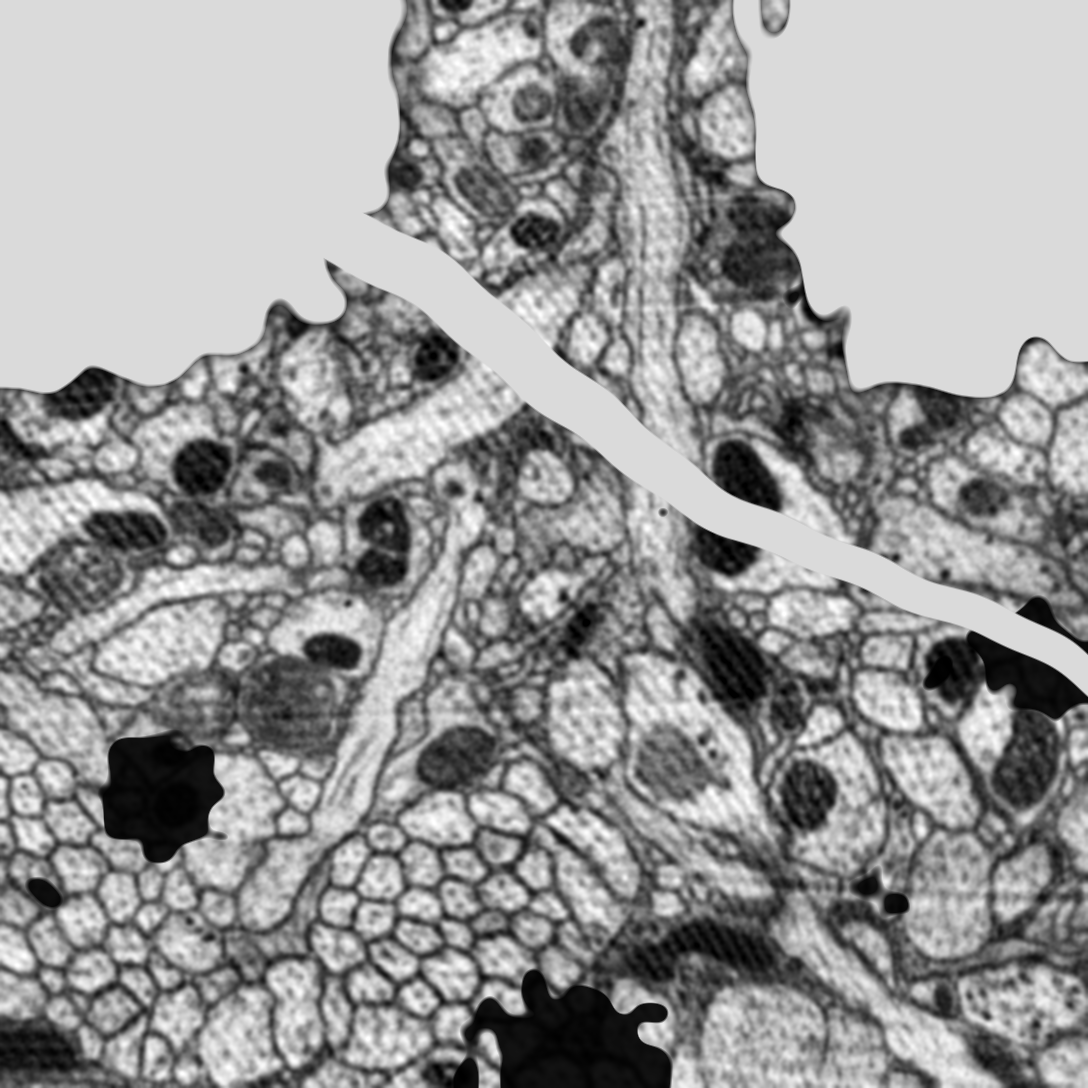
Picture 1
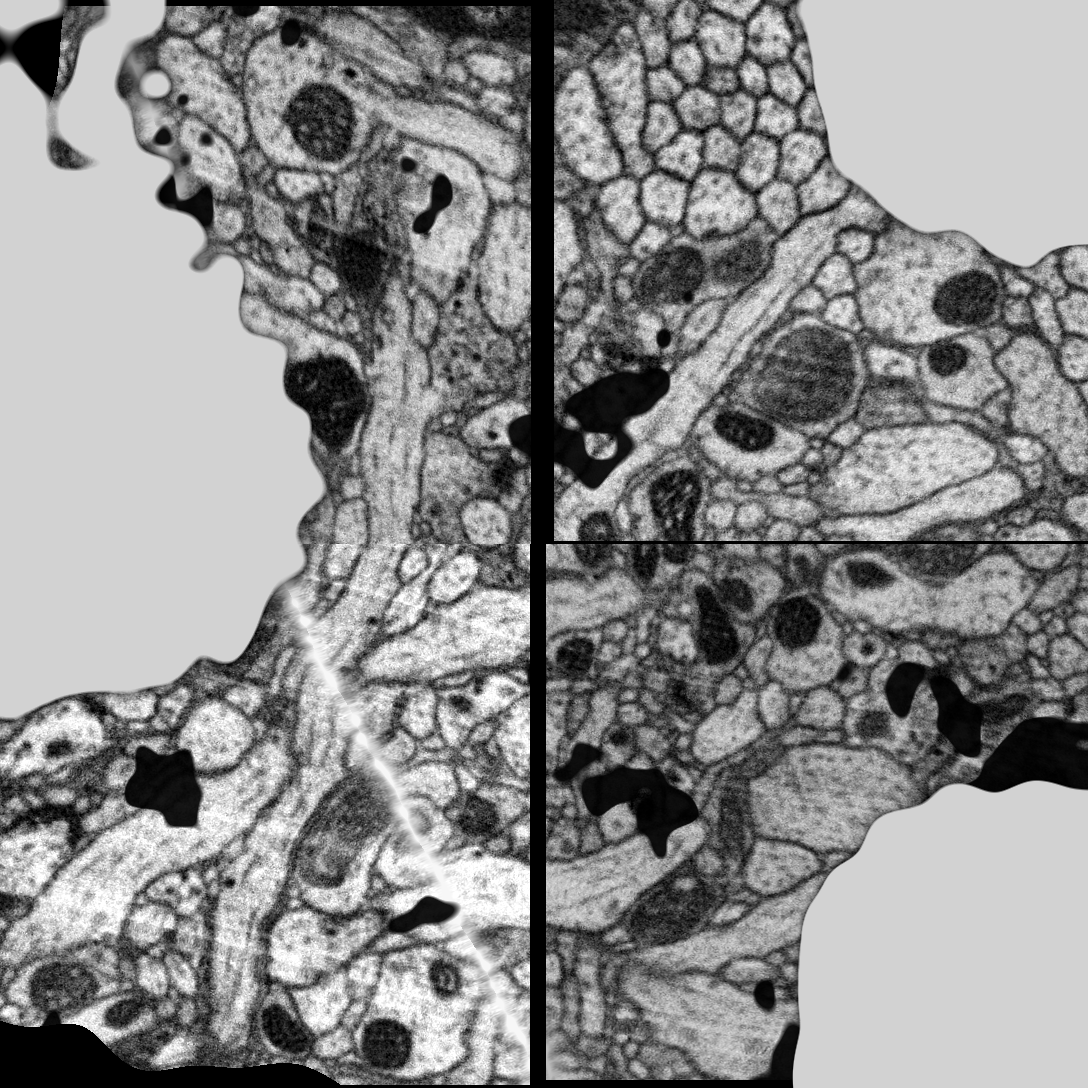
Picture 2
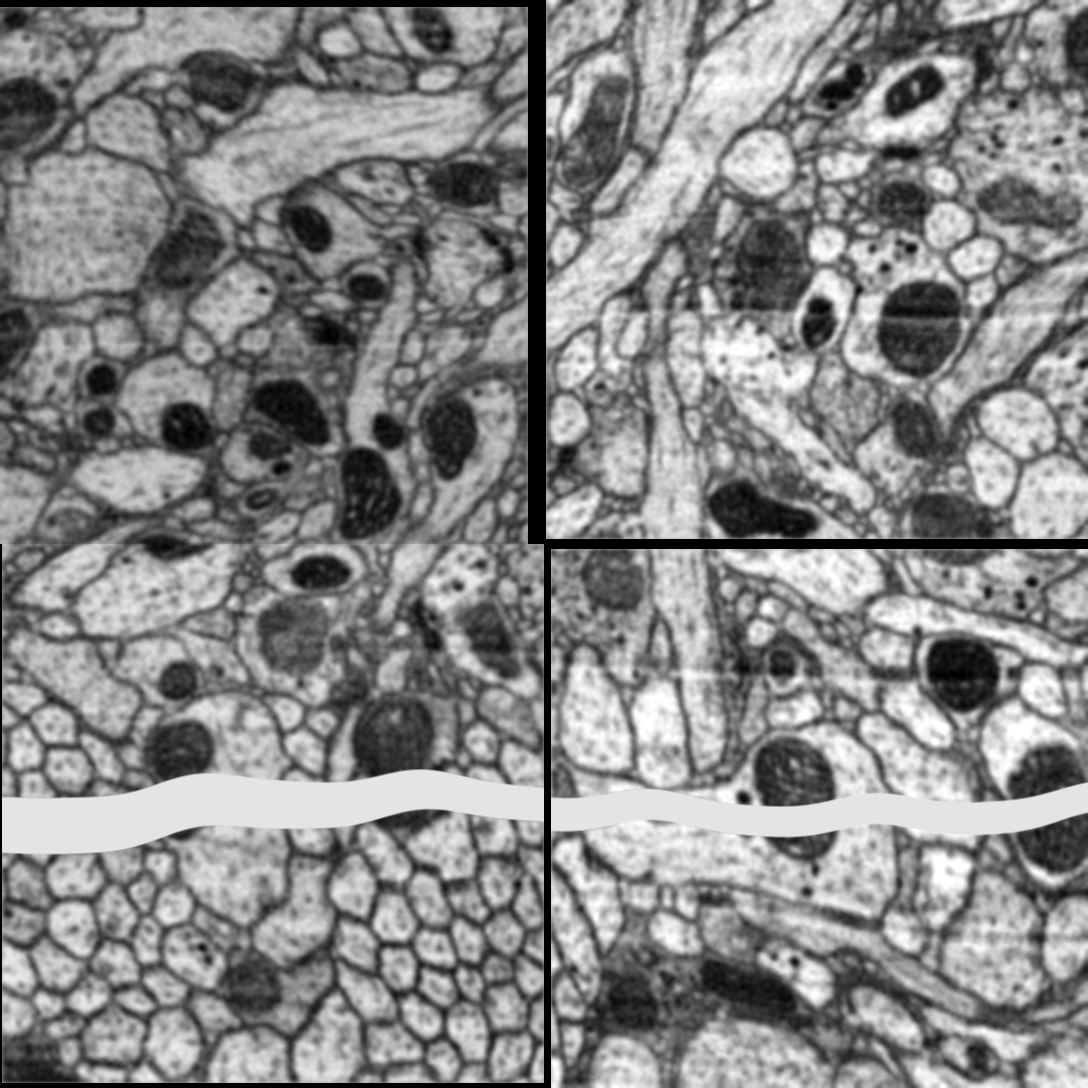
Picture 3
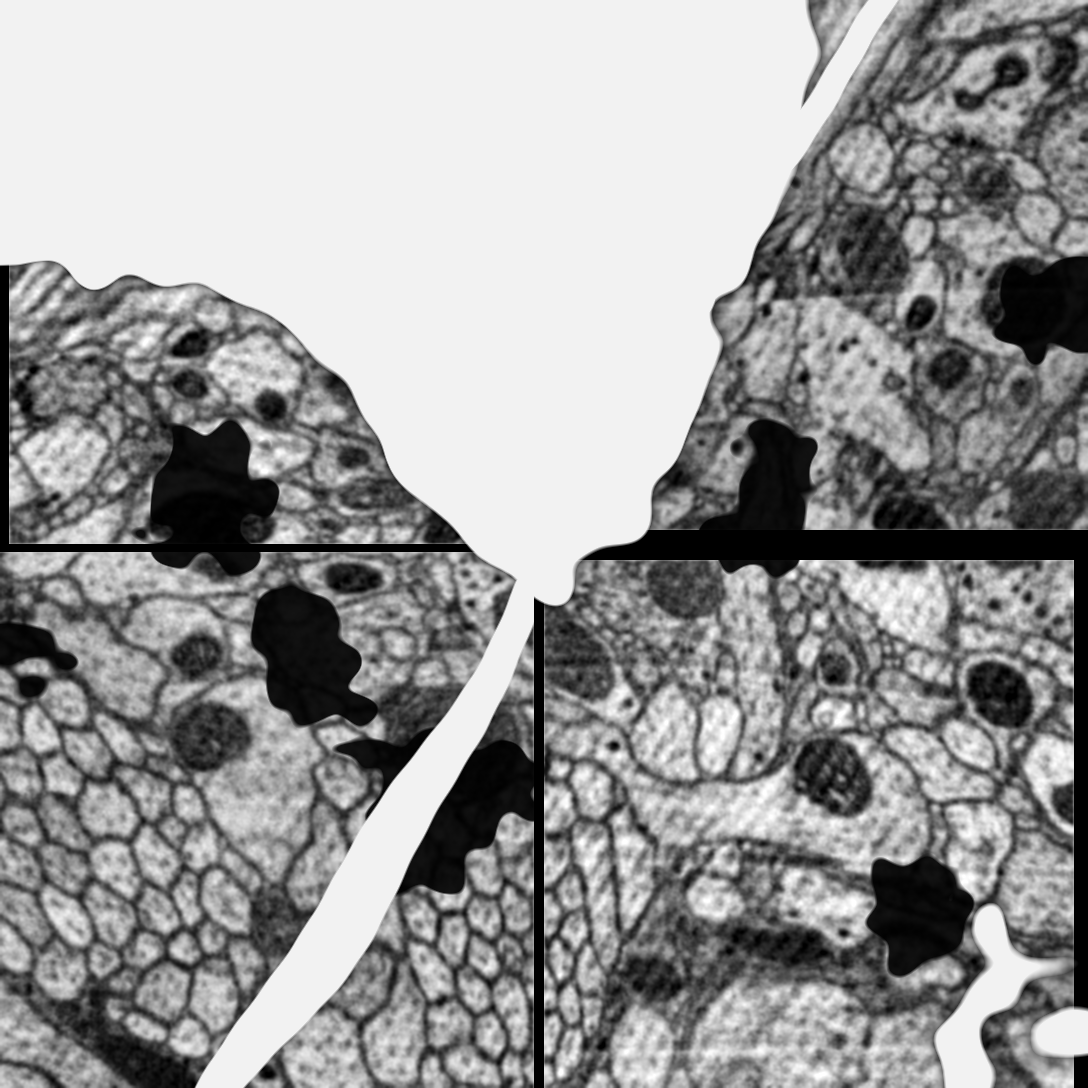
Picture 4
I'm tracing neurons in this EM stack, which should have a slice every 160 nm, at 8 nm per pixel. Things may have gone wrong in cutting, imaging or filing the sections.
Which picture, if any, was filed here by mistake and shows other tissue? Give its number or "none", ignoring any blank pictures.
none

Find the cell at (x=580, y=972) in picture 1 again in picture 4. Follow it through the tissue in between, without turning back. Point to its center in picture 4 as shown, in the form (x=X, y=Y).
(x=569, y=1000)

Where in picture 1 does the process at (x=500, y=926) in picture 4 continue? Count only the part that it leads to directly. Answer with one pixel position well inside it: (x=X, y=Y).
(x=420, y=904)

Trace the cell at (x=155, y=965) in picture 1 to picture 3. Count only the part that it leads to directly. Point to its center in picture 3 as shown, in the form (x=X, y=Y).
(x=170, y=991)

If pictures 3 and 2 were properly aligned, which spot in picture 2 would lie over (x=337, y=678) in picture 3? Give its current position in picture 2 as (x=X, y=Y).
(x=771, y=326)

